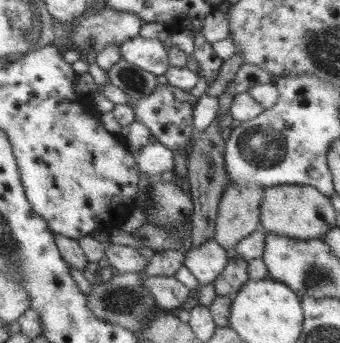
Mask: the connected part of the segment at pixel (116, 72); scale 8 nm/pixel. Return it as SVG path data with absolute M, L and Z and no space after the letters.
M125 59L113 64L107 74L111 84L122 88L124 91L136 93L128 95L130 101L136 101L138 95L151 94L158 85L155 74L144 71Z

